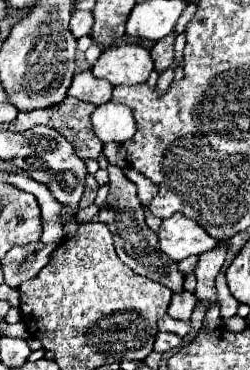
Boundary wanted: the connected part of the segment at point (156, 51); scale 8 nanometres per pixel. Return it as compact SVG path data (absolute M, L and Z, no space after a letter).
M171 33L171 35L167 35L167 39L157 41L157 45L151 49L157 75L161 75L173 63L173 41L175 41L175 37Z

